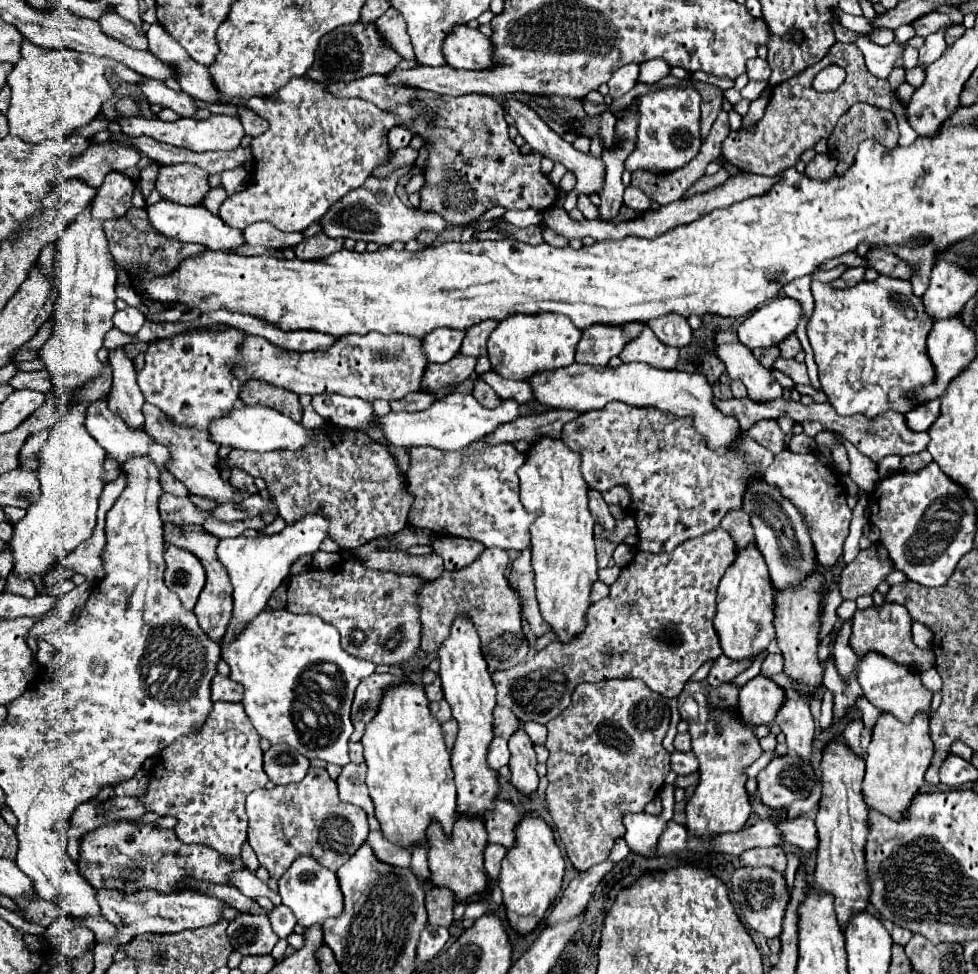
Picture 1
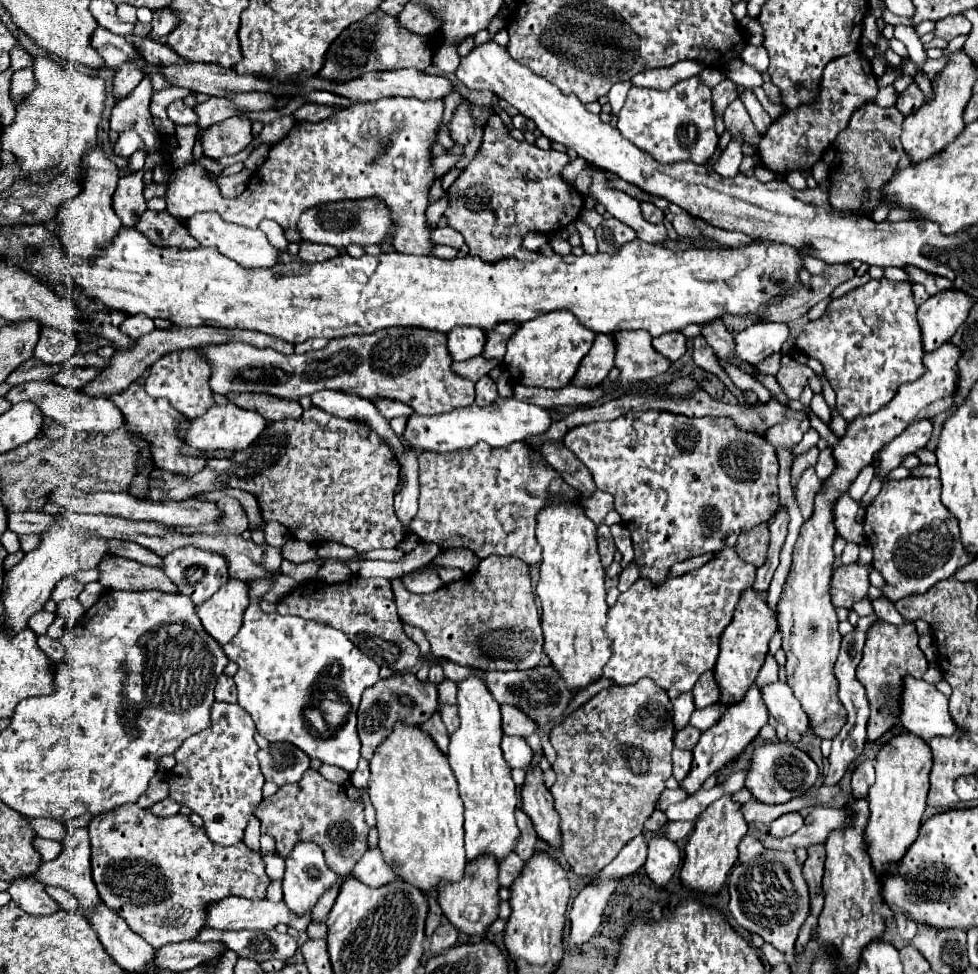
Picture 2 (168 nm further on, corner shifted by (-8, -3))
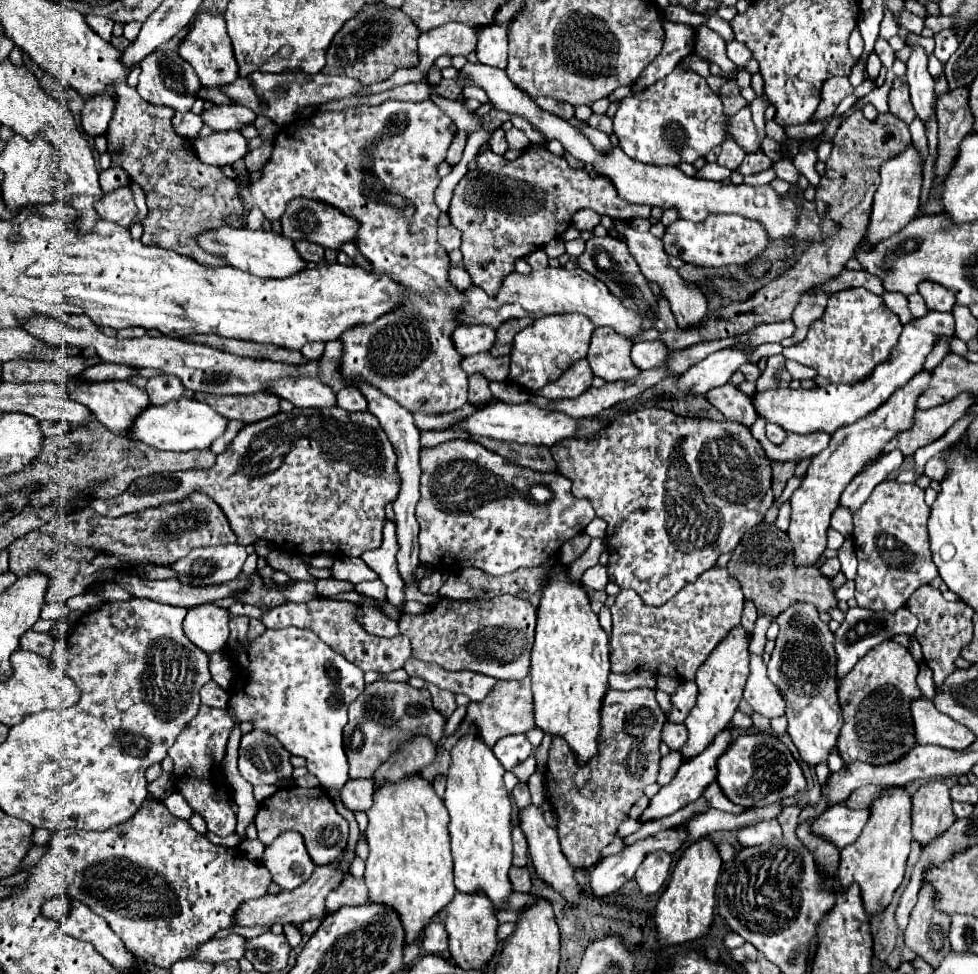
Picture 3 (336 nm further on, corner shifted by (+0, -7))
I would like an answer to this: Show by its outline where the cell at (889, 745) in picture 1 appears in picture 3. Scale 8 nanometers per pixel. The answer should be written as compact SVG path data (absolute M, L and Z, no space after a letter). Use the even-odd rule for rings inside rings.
M887 787L887 789L889 793L885 793L885 797L877 797L877 801L873 801L873 805L867 807L869 819L859 839L841 849L841 863L837 871L843 887L859 883L863 905L869 915L881 913L889 905L895 889L901 885L913 841L911 835L913 799L905 787Z

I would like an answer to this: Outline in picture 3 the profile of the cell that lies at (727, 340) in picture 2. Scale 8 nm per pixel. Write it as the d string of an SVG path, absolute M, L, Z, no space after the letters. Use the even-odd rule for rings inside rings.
M613 219L613 223L615 223L615 229L625 237L625 243L627 243L629 251L633 253L635 261L641 267L641 273L645 277L649 277L649 281L661 285L661 289L663 289L663 293L665 293L665 297L667 297L667 301L671 305L671 311L673 311L679 327L681 329L691 329L693 325L701 325L701 321L705 321L705 317L707 317L707 299L701 293L697 293L697 289L691 283L685 283L679 277L679 273L669 265L667 253L663 249L663 241L657 239L655 235L651 235L651 233L639 233L639 231L635 231L627 221Z

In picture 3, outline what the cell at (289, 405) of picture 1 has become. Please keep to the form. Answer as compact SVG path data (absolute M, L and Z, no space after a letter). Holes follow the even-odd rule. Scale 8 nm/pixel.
M195 393L195 399L205 401L217 413L243 423L257 423L279 413L279 397L273 393L259 395L207 395Z

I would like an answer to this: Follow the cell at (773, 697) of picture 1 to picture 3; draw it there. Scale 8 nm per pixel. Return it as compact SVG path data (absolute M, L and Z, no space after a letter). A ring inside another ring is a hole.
M729 725L727 729L723 729L723 731L713 739L713 743L711 743L705 751L701 751L697 757L685 759L685 761L681 763L681 767L679 767L677 775L673 777L673 781L671 781L669 785L661 787L661 791L651 799L649 807L643 811L641 819L643 819L643 821L661 819L661 817L667 817L667 815L679 811L679 809L685 807L687 803L695 801L695 799L703 793L703 789L717 779L717 757L721 757L721 753L725 753L725 749L727 749L731 743L733 743L733 727Z

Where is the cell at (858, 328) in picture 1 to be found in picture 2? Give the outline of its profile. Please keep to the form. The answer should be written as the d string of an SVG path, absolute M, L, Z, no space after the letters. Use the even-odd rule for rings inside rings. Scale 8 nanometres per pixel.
M871 279L861 287L851 289L839 299L827 305L823 317L807 323L795 347L809 357L817 359L825 367L825 377L837 393L837 411L845 421L853 421L859 415L871 415L887 405L901 383L915 381L923 375L923 353L921 353L921 329L917 325L917 305L913 303L911 285L889 279Z

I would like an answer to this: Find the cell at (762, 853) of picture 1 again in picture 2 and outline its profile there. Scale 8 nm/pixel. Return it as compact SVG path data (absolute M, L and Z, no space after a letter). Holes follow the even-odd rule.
M745 835L739 843L739 861L751 861L753 857L757 857L757 853L763 853L763 845L759 839L755 839L753 835Z

